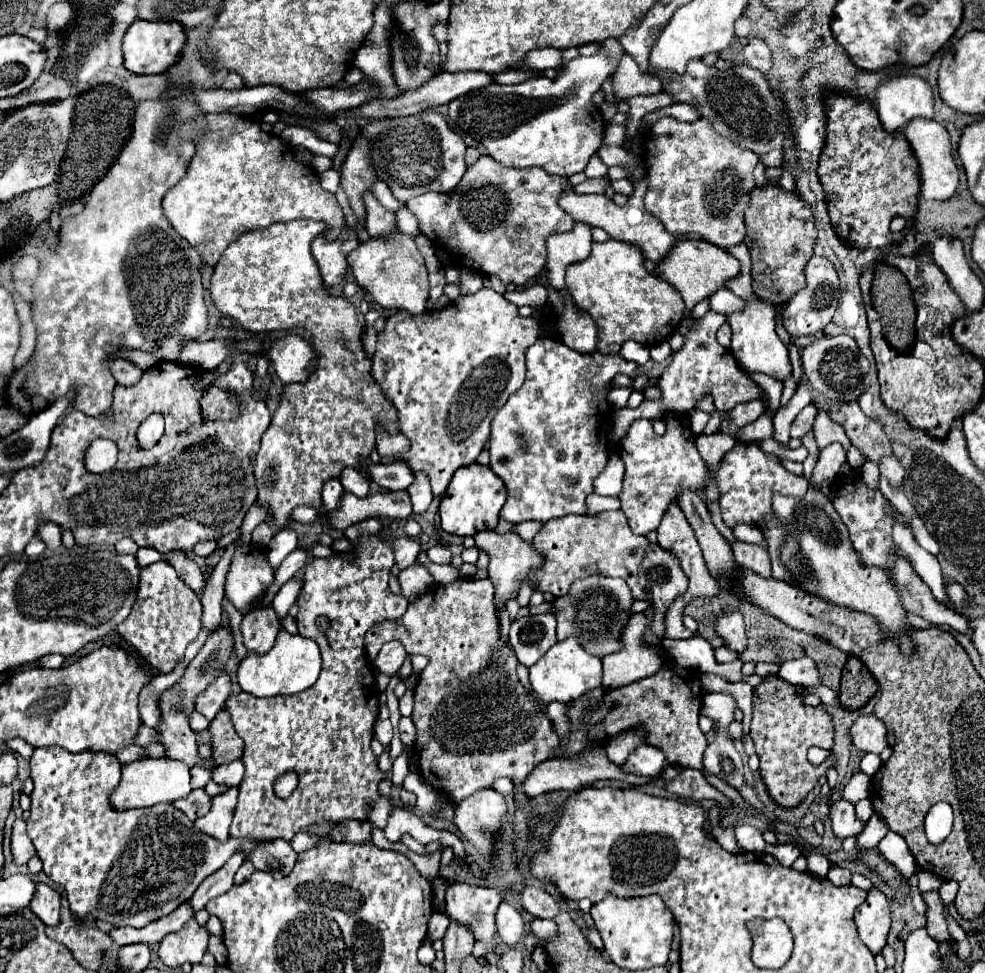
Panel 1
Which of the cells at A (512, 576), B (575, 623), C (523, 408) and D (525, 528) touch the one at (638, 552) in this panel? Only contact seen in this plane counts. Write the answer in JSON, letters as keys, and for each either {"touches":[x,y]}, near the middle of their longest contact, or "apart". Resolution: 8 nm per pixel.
{"A":{"touches":[542,561]},"B":{"touches":[602,574]},"C":{"touches":[564,515]},"D":{"touches":[537,532]}}

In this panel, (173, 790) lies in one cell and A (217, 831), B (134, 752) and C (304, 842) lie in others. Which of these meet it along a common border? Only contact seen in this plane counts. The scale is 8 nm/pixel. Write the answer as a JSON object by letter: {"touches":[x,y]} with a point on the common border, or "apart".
{"A":"apart","B":{"touches":[132,761]},"C":"apart"}

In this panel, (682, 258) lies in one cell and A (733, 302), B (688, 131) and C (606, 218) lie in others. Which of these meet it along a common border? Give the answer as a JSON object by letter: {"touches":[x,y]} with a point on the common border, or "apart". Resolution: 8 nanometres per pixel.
{"A":{"touches":[715,292]},"B":{"touches":[708,242]},"C":{"touches":[669,254]}}

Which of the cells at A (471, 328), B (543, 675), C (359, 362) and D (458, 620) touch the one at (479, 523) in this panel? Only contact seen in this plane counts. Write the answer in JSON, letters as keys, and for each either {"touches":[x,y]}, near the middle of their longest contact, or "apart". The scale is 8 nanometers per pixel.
{"A":{"touches":[453,474]},"B":"apart","C":"apart","D":"apart"}

